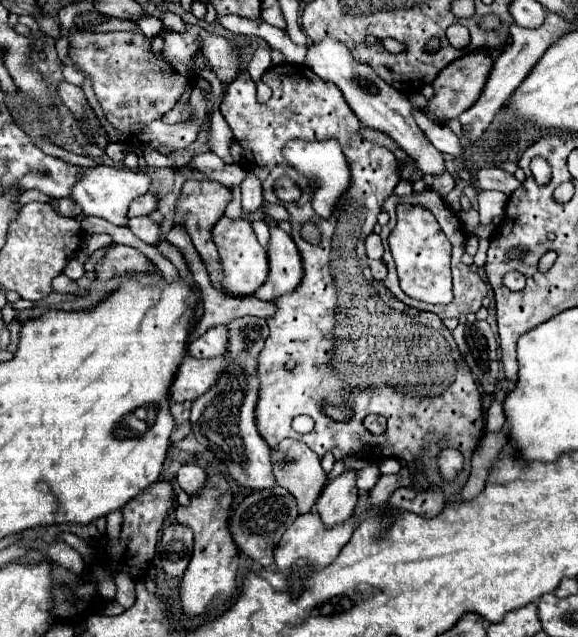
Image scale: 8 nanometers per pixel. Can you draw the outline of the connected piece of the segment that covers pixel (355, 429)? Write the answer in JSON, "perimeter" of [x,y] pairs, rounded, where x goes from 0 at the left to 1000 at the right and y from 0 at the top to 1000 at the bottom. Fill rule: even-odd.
{"perimeter":[[[472,102],[452,118],[452,127],[472,140],[458,165],[445,162],[445,130],[420,111],[396,133],[382,162],[382,181],[420,231],[417,259],[434,265],[455,290],[455,312],[465,319],[486,316],[472,300],[472,287],[486,275],[500,275],[517,294],[535,290],[528,278],[517,278],[517,272],[490,253],[490,228],[503,218],[587,221],[607,265],[607,290],[590,316],[583,316],[580,334],[569,344],[552,344],[542,331],[538,300],[524,300],[517,316],[490,322],[500,331],[500,350],[507,356],[503,372],[524,410],[524,438],[517,454],[469,473],[479,488],[465,498],[465,529],[448,557],[448,680],[469,705],[479,702],[486,689],[503,686],[528,692],[552,717],[573,708],[580,721],[593,721],[607,708],[618,708],[638,721],[697,721],[704,730],[728,721],[735,736],[718,749],[715,765],[735,768],[753,758],[766,768],[770,786],[787,786],[811,749],[818,705],[836,686],[825,604],[766,504],[739,488],[739,510],[732,510],[732,504],[718,504],[711,491],[690,491],[701,488],[701,479],[683,469],[663,444],[642,438],[631,410],[631,372],[645,363],[663,316],[694,281],[690,250],[670,231],[631,221],[625,212],[628,193],[607,177],[600,159],[593,159],[587,137],[545,121],[531,102]],[[528,347],[542,347],[559,366],[548,388],[535,385],[517,369]],[[500,564],[514,570],[507,582],[490,579]],[[555,630],[576,636],[593,636],[600,630],[614,651],[600,664],[583,664],[555,648]],[[521,648],[545,661],[545,673],[531,683],[517,683],[503,673],[503,658]],[[638,648],[656,648],[670,658],[670,677],[649,683],[649,692],[628,670],[628,658]],[[777,702],[787,702],[804,717],[804,730],[787,755],[770,755],[756,730],[760,711]]]}

